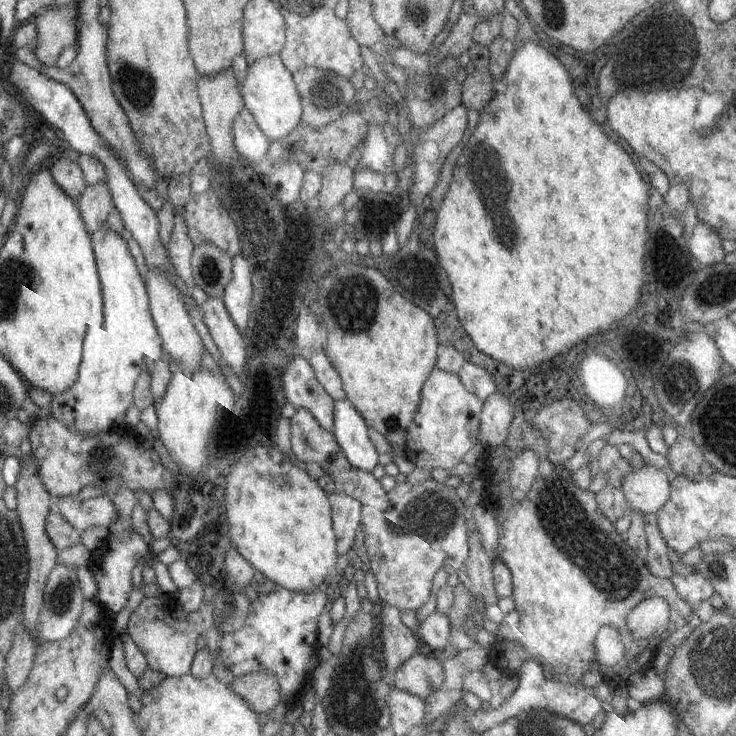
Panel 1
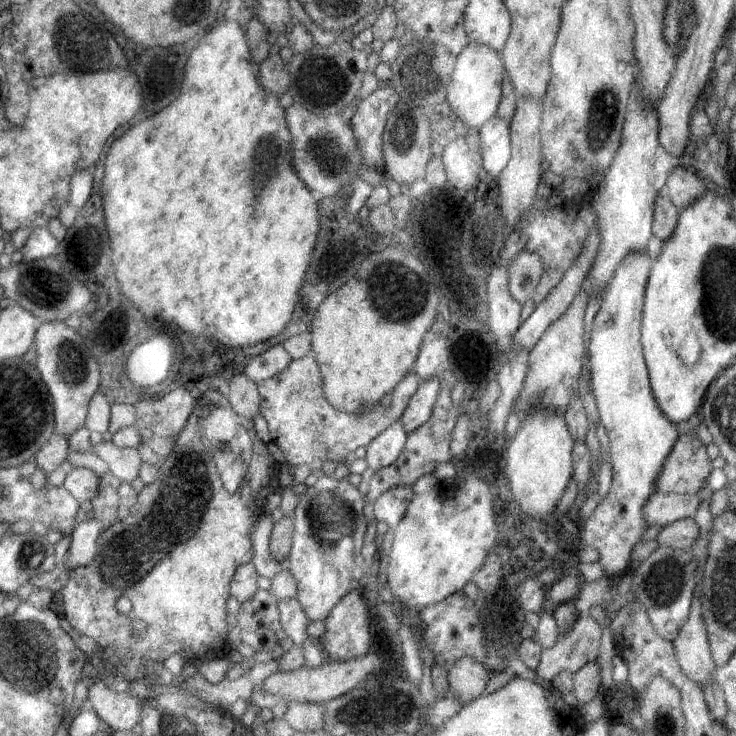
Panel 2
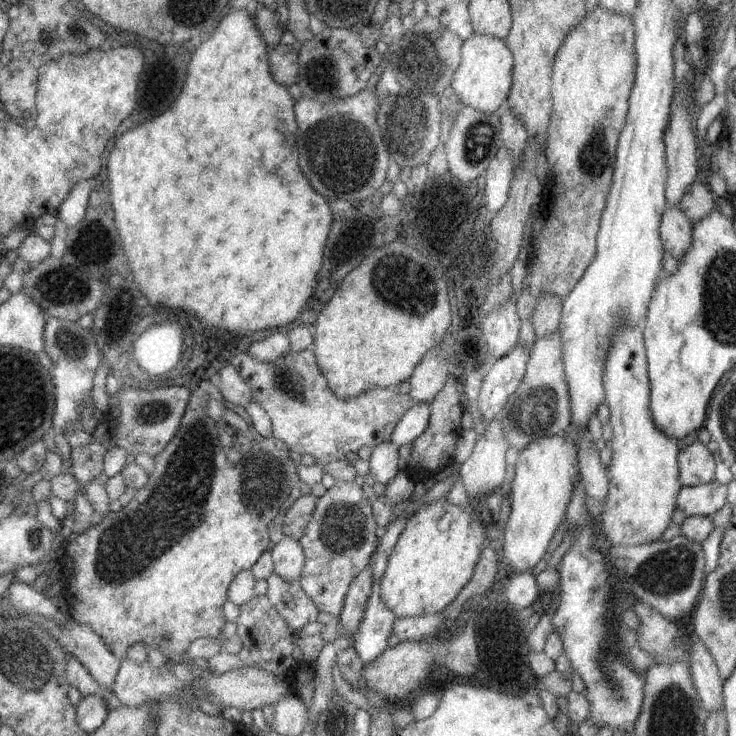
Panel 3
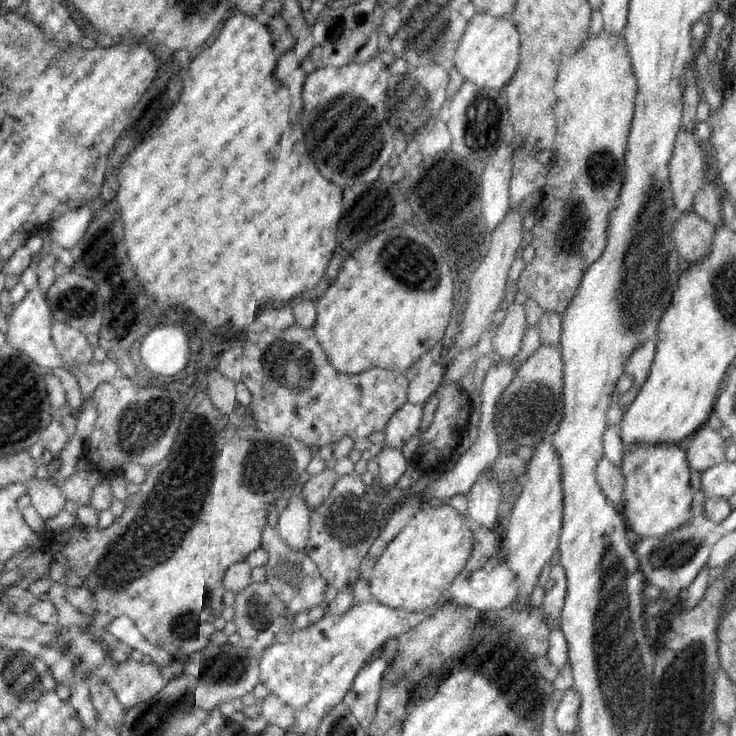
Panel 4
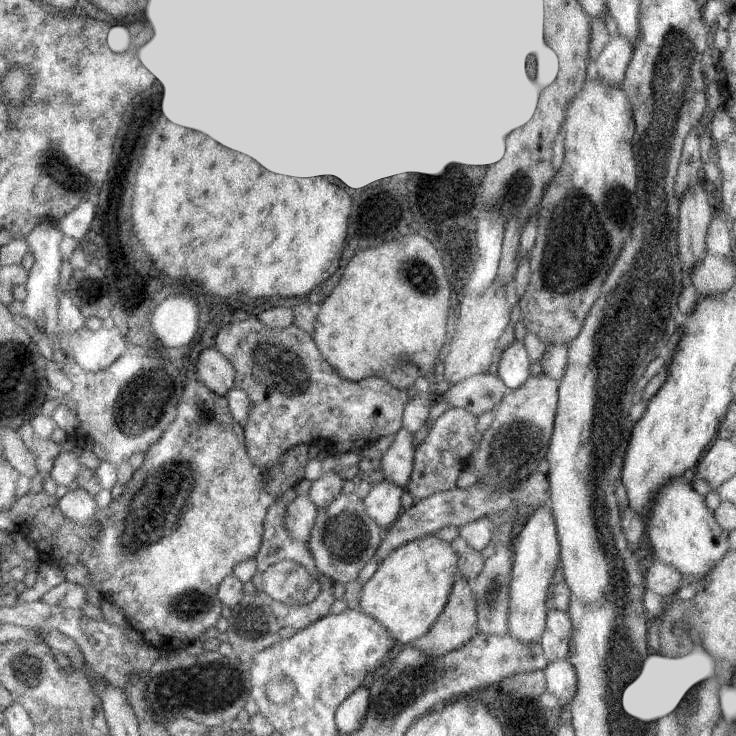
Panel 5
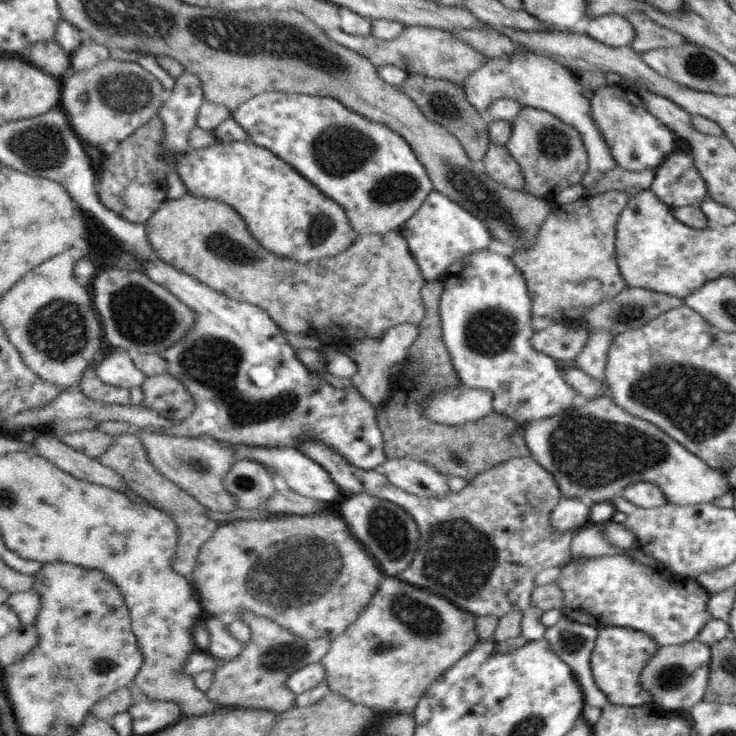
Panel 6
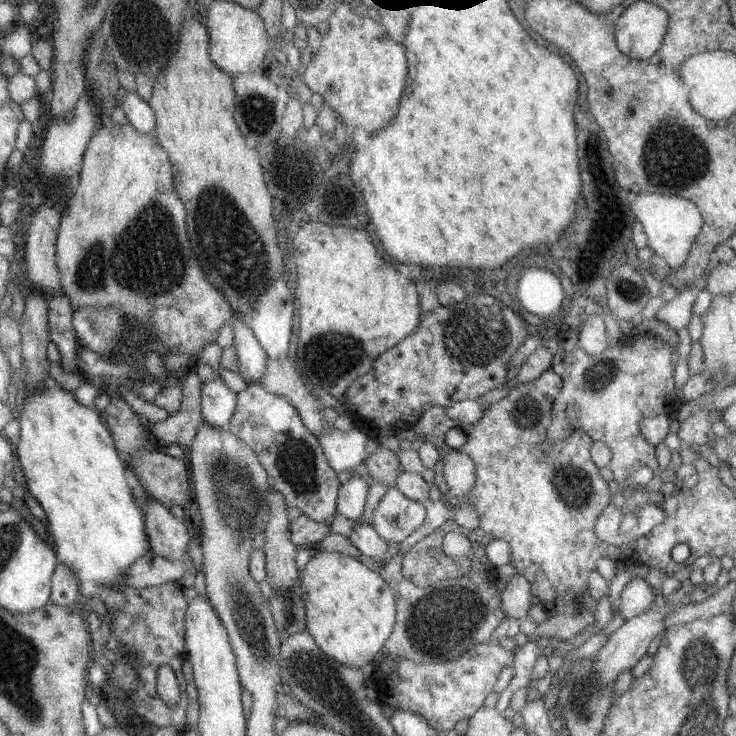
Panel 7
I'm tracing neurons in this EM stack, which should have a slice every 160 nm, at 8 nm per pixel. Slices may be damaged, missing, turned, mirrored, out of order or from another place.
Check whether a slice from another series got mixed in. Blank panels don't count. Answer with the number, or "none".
6

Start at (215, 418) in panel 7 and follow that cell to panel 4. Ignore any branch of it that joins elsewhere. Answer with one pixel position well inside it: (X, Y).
(505, 340)

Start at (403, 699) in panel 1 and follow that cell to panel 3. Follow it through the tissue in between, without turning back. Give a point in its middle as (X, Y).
(290, 716)

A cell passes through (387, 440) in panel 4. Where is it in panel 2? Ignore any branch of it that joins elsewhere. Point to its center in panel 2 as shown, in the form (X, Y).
(419, 408)

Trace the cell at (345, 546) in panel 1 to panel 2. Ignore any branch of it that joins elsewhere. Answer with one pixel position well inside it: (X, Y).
(390, 507)

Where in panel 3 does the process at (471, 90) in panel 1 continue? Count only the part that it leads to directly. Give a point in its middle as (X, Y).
(282, 59)

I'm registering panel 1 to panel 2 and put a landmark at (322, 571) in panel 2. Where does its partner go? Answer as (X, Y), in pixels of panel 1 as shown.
(406, 566)

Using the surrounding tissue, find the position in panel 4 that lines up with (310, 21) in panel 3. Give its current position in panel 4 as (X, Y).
(311, 7)

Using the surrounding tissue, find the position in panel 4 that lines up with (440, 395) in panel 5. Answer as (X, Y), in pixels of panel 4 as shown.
(441, 381)

